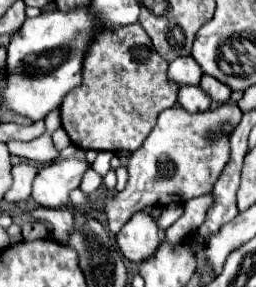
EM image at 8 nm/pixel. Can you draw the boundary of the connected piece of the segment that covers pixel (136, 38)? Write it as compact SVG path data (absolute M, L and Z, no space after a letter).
M139 24L97 34L83 64L83 84L63 100L61 120L73 146L83 150L137 150L153 130L157 116L177 104L179 84L167 76L169 62L157 54Z

